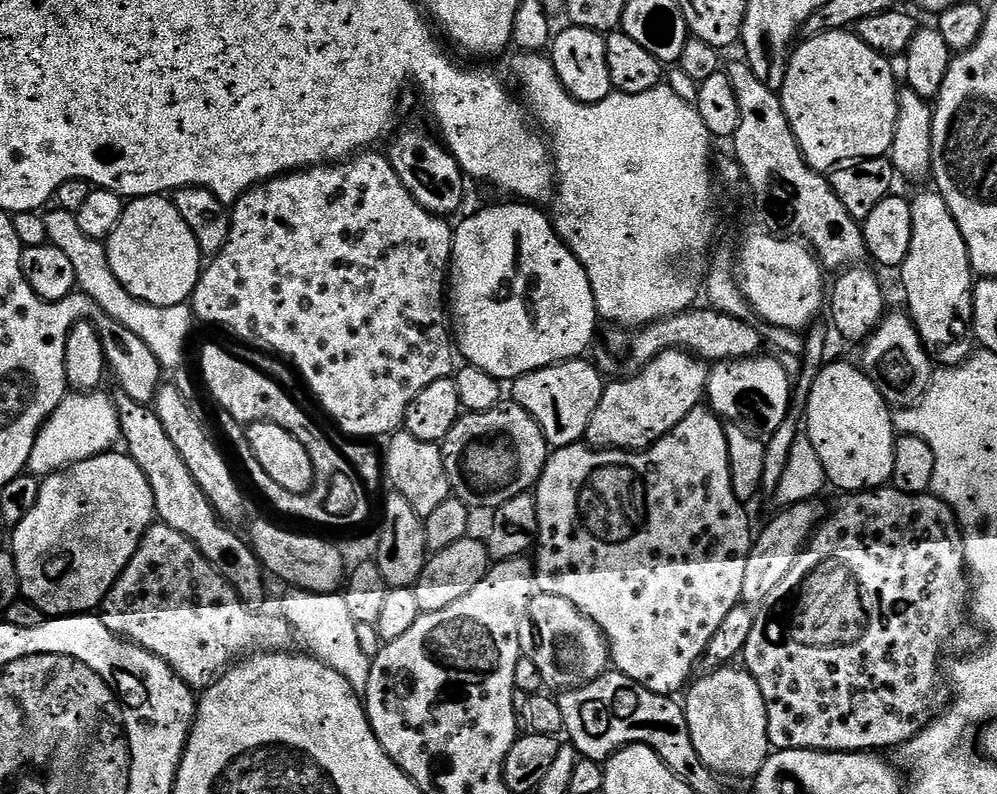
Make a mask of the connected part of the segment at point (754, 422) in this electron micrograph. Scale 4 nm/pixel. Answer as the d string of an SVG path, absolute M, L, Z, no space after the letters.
M764 355L725 363L721 372L709 371L706 400L721 420L740 425L751 436L769 438L787 416L794 384L788 381L788 372L778 361Z

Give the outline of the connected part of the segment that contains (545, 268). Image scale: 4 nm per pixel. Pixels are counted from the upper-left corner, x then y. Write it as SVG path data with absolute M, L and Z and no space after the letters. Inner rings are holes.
M508 202L512 204L496 204L493 208L484 208L473 216L468 216L459 225L455 225L452 234L452 262L450 265L450 324L454 329L454 344L465 356L467 363L478 370L486 370L495 380L511 382L520 376L530 374L534 370L549 368L555 364L565 364L568 360L579 360L591 349L597 335L598 313L594 294L590 286L590 278L582 266L582 262L565 246L556 233L556 225L544 212L539 212L532 202Z

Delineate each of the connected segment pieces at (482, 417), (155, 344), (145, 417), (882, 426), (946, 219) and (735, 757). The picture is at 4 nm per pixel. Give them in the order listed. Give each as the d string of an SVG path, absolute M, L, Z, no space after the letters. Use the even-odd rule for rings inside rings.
M504 402L485 412L461 415L450 434L446 434L442 447L446 474L452 483L452 496L472 510L495 510L510 502L510 498L518 498L518 494L532 492L550 455L550 445L546 442L538 422L534 422L534 418L530 418L530 414L526 414L526 410L522 410L515 402Z
M58 206L53 207L52 213L44 216L46 222L46 234L48 243L53 244L66 258L74 265L74 274L76 275L76 287L95 302L96 305L106 313L114 322L126 326L130 334L138 334L146 346L150 346L154 358L158 358L161 369L176 368L184 360L184 347L188 344L188 335L192 332L194 317L192 309L188 304L179 304L178 306L154 306L134 298L114 278L114 270L110 270L106 248L103 243L78 226L78 218L75 212L67 212Z
M121 391L115 393L114 399L120 423L120 439L127 455L132 457L142 474L146 474L146 482L150 482L159 523L170 526L170 530L178 530L178 534L185 538L190 538L190 542L198 546L202 558L206 558L206 562L210 562L210 566L214 566L214 570L222 574L222 578L226 578L230 586L234 586L241 602L247 608L259 609L259 604L264 600L266 573L251 543L241 533L240 537L238 533L228 529L231 527L216 513L202 486L194 482L190 466L186 466L174 442L170 442L170 437L166 435L166 426L162 426L155 407L134 402Z
M825 363L819 369L816 380L813 382L813 389L810 390L808 406L806 411L806 434L810 438L810 442L814 446L814 451L818 454L818 462L822 462L824 472L828 475L828 484L831 487L841 488L844 494L859 494L865 490L875 490L883 488L889 483L894 474L894 450L896 449L896 441L898 433L894 427L894 412L893 409L888 409L889 401L886 399L885 393L882 391L879 383L873 380L863 367L852 364L831 364Z
M935 190L911 197L910 253L901 264L902 286L910 309L908 315L919 332L929 357L941 367L963 363L975 346L972 328L973 293L976 283L958 224L950 214L950 206Z
M725 666L704 675L708 676L697 679L687 689L688 701L682 704L688 713L694 750L705 758L728 756L728 772L732 776L755 777L770 755L762 690L758 690L756 680L745 669Z

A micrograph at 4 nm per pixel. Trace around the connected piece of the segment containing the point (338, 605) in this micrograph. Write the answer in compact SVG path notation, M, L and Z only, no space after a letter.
M292 588L281 598L280 608L284 621L299 639L300 636L304 639L311 655L328 668L338 670L357 694L363 694L366 682L370 682L372 656L364 653L364 644L360 641L362 628L350 615L346 598L340 592L304 592Z

